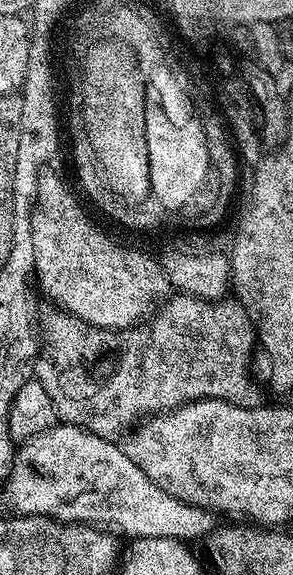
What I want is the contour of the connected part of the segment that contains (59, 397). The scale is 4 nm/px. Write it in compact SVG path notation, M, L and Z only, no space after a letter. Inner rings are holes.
M181 292L173 295L158 311L153 311L154 319L147 326L143 324L135 325L133 328L124 330L105 330L99 326L88 324L76 316L66 313L61 308L50 308L46 315L40 318L40 341L38 342L37 358L34 361L33 377L37 378L40 384L44 384L44 392L48 392L52 404L56 408L59 419L65 425L78 426L88 434L95 434L101 438L111 440L121 439L121 434L133 431L143 420L151 416L168 414L172 410L177 410L180 406L187 406L190 402L203 402L205 398L215 398L231 402L237 406L257 406L263 401L262 390L254 383L254 378L250 375L250 361L256 354L256 331L254 322L248 316L248 312L236 300L207 300L196 298L193 294Z

